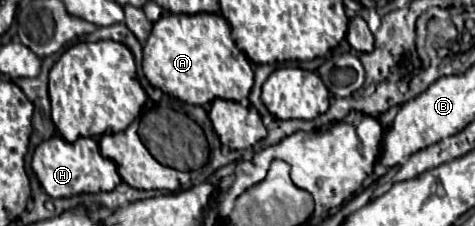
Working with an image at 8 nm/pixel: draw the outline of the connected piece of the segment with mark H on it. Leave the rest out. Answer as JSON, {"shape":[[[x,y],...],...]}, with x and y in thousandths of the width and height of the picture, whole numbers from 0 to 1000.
{"shape":[[[112,602],[78,646],[65,735],[69,735],[86,823],[95,832],[95,850],[107,876],[145,876],[145,867],[162,867],[162,858],[234,850],[246,814],[255,814],[242,717],[213,690],[208,637],[196,611],[166,611],[158,628],[141,628],[128,602]]]}

